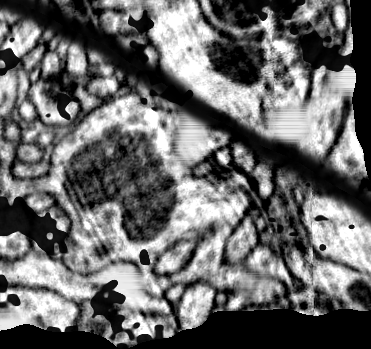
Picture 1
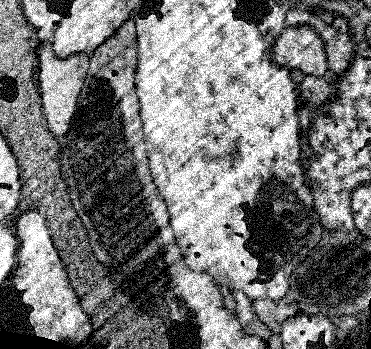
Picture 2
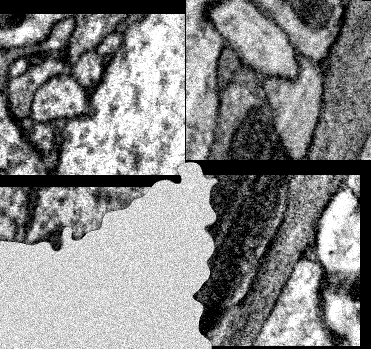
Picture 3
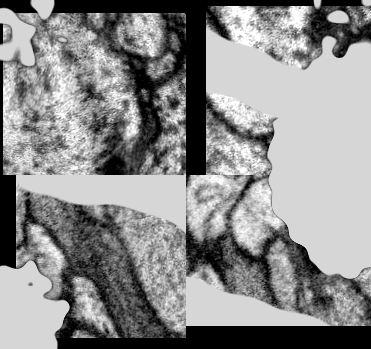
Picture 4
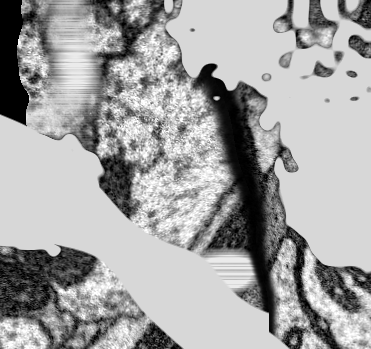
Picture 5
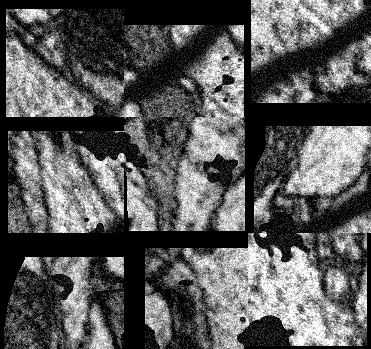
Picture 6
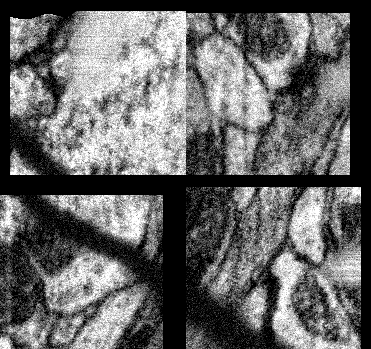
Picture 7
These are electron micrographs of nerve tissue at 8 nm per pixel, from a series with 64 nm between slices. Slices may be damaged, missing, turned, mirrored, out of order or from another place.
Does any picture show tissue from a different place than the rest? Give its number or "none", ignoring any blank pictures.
1

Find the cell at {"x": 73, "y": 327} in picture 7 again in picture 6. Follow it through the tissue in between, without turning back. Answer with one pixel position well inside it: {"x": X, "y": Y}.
{"x": 53, "y": 50}

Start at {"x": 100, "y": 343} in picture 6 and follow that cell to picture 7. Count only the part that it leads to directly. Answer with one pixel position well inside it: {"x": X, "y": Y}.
{"x": 306, "y": 322}

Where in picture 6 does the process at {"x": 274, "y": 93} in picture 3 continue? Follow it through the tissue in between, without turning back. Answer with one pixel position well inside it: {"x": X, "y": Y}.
{"x": 26, "y": 157}

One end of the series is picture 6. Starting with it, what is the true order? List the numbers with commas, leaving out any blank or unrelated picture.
6, 4, 7, 5, 2, 3

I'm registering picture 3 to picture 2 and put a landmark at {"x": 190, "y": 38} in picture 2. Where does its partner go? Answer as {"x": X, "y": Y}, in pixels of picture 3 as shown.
{"x": 167, "y": 91}

